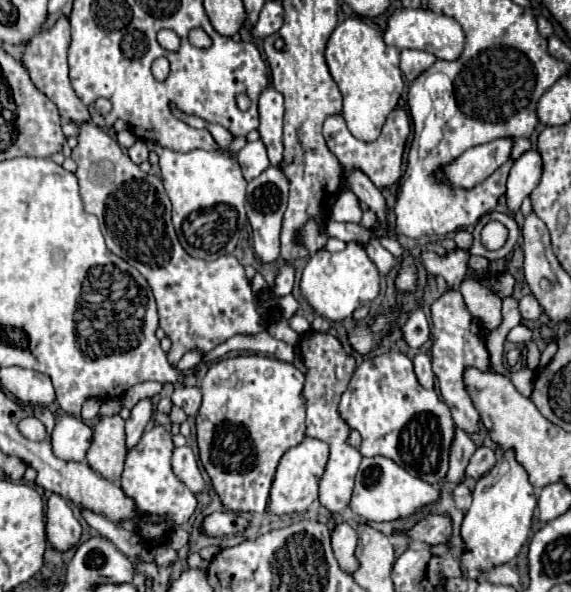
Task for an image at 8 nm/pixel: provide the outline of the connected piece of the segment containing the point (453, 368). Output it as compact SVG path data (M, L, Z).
M447 291L443 297L439 297L431 305L433 313L433 373L439 379L441 395L445 405L449 407L455 427L467 431L469 435L479 433L479 413L471 403L469 393L463 387L463 373L467 367L477 367L481 371L487 369L489 365L489 351L485 343L479 339L479 321L473 319L473 315L467 311L465 301L459 291Z

